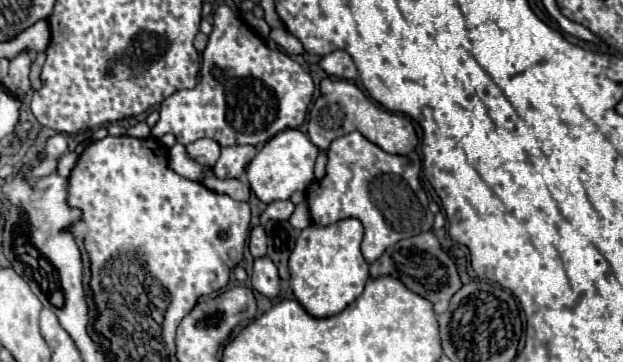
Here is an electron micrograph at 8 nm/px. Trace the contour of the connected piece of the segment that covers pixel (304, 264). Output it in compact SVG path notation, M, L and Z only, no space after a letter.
M355 218L339 220L331 226L307 226L301 230L289 256L290 285L299 304L313 318L329 318L351 304L369 280L369 264L361 254L363 224Z

